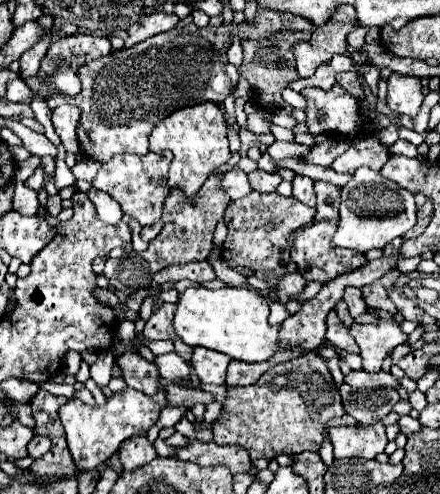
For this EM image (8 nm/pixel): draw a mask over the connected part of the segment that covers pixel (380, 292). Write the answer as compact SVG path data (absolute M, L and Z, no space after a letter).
M398 267L392 269L392 273L386 273L384 277L380 277L378 281L374 281L372 285L364 287L362 289L362 295L364 295L364 301L368 307L376 307L376 309L384 309L384 311L390 311L390 313L396 313L396 305L392 305L386 289L388 285L392 285L396 281L396 277L400 275Z

